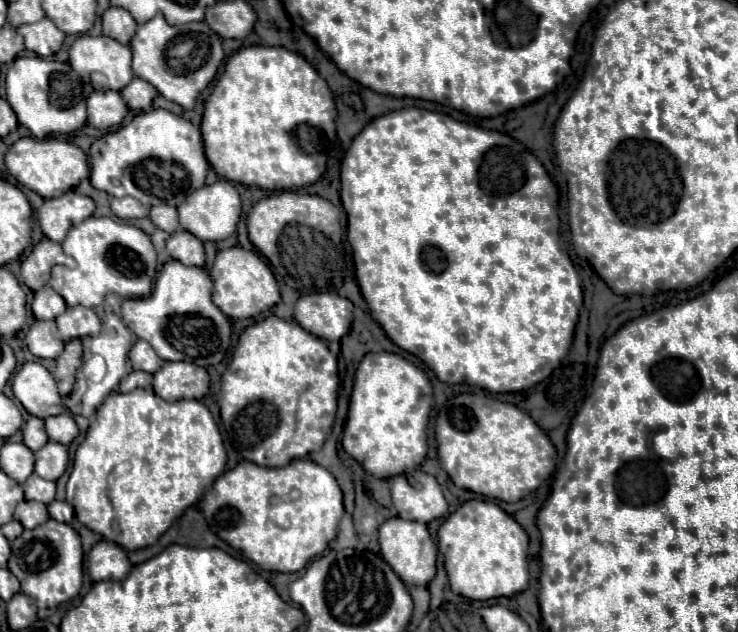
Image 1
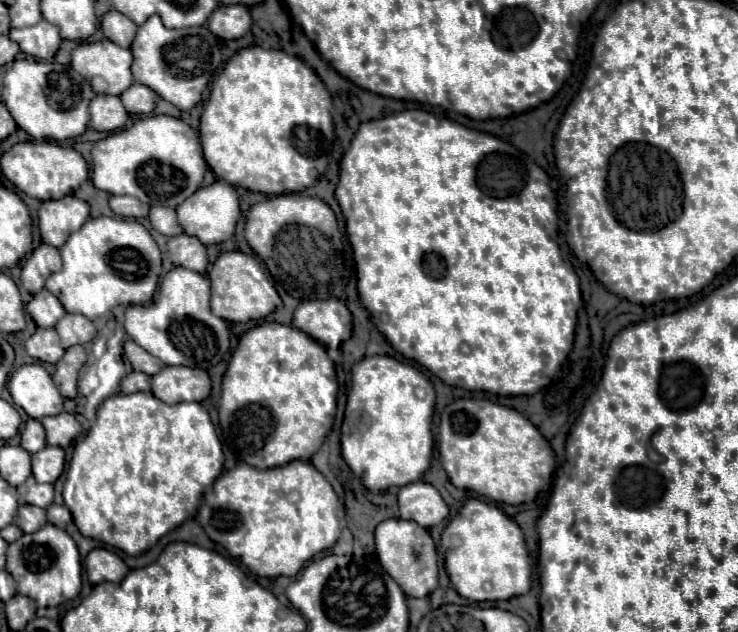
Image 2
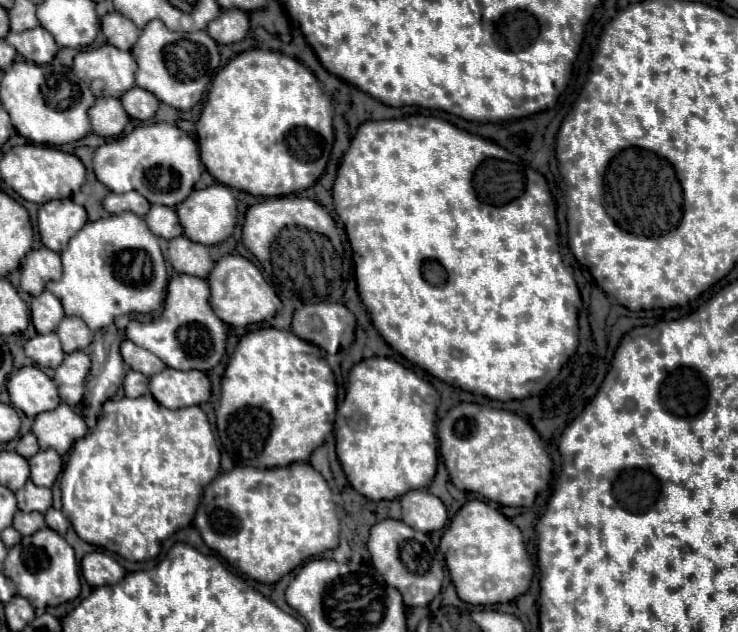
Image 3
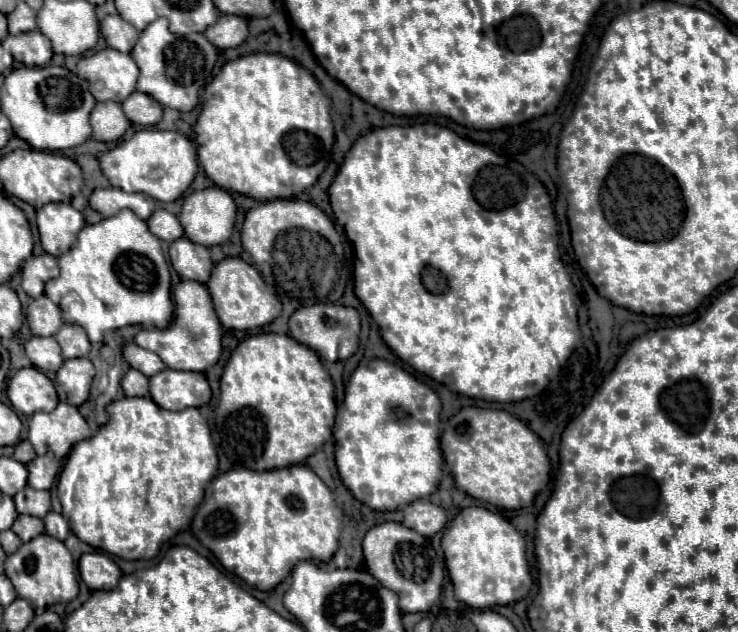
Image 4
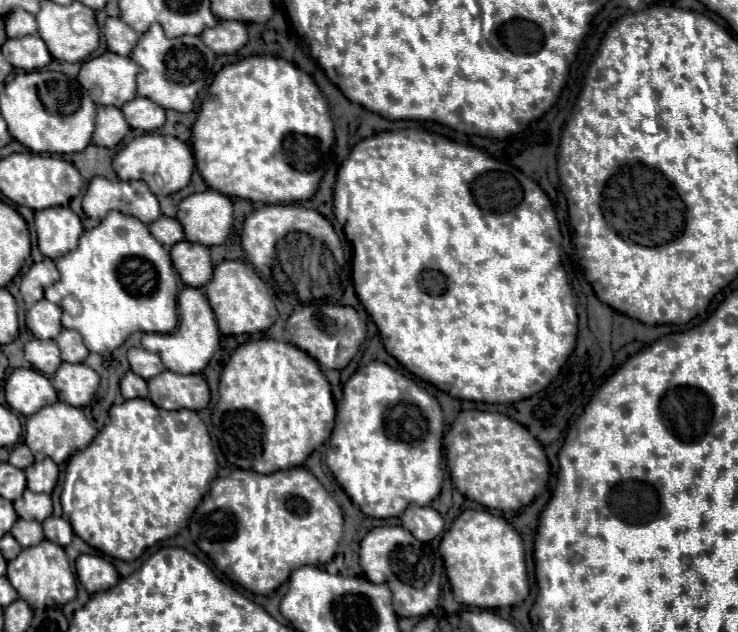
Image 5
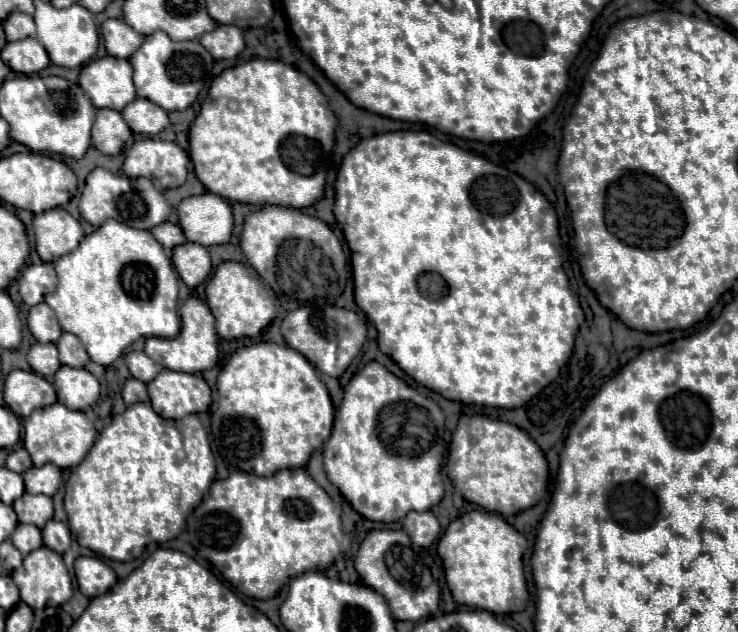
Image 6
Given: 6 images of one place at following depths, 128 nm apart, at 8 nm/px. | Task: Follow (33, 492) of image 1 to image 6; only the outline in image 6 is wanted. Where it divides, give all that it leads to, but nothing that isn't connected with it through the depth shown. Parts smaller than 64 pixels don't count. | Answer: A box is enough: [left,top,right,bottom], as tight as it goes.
[13,494,54,528]

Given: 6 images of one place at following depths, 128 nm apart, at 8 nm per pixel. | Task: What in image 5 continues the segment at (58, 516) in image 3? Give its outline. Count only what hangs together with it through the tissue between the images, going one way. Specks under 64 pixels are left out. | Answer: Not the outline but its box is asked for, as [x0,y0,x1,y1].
[42,516,74,546]

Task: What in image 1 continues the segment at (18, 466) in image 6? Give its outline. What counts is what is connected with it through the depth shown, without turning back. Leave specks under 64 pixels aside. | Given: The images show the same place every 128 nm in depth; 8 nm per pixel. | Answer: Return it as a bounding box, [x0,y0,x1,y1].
[24,416,48,452]

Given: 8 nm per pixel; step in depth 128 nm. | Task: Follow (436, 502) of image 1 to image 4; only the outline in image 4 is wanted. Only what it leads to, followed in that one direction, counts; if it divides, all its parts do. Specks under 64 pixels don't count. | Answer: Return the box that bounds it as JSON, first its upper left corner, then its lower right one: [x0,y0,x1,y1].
[402,500,446,538]

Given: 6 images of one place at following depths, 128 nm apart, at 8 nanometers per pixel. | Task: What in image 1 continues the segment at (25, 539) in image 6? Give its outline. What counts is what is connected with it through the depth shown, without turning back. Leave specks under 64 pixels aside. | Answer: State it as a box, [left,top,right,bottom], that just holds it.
[14,500,48,528]

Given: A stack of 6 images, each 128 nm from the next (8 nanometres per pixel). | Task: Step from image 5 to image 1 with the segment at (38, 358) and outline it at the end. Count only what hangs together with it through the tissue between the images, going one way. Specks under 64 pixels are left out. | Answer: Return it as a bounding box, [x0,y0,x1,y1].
[26,320,64,358]

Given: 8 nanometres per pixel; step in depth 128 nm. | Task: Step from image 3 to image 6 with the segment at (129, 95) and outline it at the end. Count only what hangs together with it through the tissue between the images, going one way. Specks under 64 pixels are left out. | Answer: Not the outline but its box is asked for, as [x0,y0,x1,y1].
[122,98,168,136]

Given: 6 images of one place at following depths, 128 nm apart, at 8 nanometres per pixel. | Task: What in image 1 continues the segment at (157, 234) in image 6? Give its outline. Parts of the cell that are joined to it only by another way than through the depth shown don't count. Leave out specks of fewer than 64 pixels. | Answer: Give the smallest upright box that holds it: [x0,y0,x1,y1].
[150,204,180,234]

